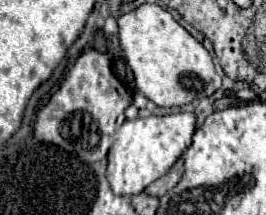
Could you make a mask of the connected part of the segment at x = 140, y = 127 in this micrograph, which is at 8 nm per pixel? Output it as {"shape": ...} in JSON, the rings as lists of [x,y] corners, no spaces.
{"shape":[[[175,113],[175,115],[149,115],[127,119],[115,131],[115,143],[109,149],[109,165],[107,165],[107,181],[115,195],[139,195],[147,185],[163,177],[173,163],[183,155],[189,147],[191,137],[195,133],[197,117],[195,113]]]}

